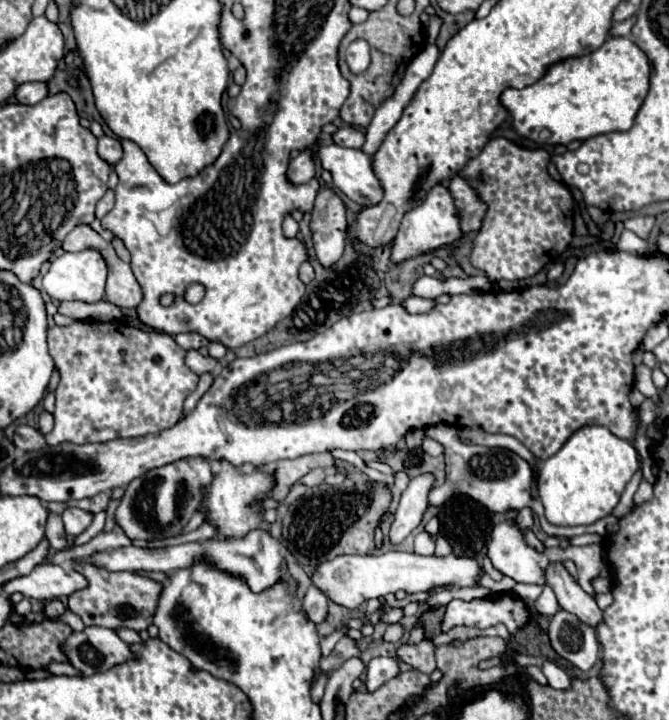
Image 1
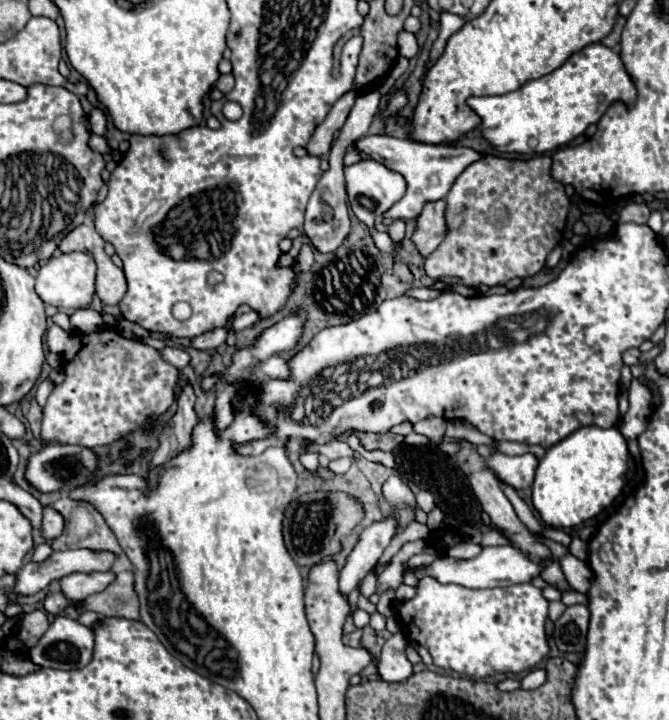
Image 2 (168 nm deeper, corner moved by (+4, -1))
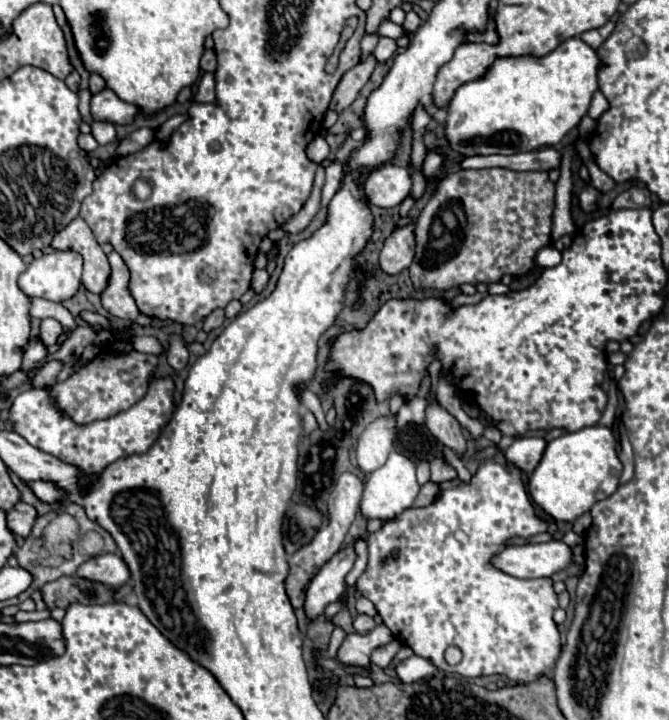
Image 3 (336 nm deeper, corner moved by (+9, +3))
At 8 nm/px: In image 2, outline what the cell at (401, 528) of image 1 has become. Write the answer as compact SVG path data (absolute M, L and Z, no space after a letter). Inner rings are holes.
M389 518L371 524L361 532L355 548L347 556L347 562L339 574L339 592L343 596L347 596L355 586L359 586L363 576L375 566L383 550L389 546L395 534L395 526L397 520Z

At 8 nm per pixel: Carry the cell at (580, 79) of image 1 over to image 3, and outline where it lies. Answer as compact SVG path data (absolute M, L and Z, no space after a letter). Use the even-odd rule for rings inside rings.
M580 38L562 42L544 58L498 58L484 78L462 84L448 104L446 138L458 156L518 154L554 146L588 114L602 60Z

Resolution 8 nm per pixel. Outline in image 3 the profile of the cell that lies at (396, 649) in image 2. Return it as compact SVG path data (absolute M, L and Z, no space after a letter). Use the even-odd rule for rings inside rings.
M406 658L396 664L396 674L402 682L416 682L416 680L426 680L436 674L436 666L432 666L424 658Z

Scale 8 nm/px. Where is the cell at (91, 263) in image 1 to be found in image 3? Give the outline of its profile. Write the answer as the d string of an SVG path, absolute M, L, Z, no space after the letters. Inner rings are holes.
M50 252L50 254L42 254L40 258L36 258L28 270L18 278L18 286L24 294L28 294L30 298L46 298L52 302L64 302L70 300L78 288L82 284L82 256L78 256L78 252Z

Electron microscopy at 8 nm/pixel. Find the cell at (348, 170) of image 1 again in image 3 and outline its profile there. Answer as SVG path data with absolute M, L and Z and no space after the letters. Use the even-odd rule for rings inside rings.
M380 166L374 168L364 180L364 194L372 206L394 208L412 190L410 172L400 166Z

